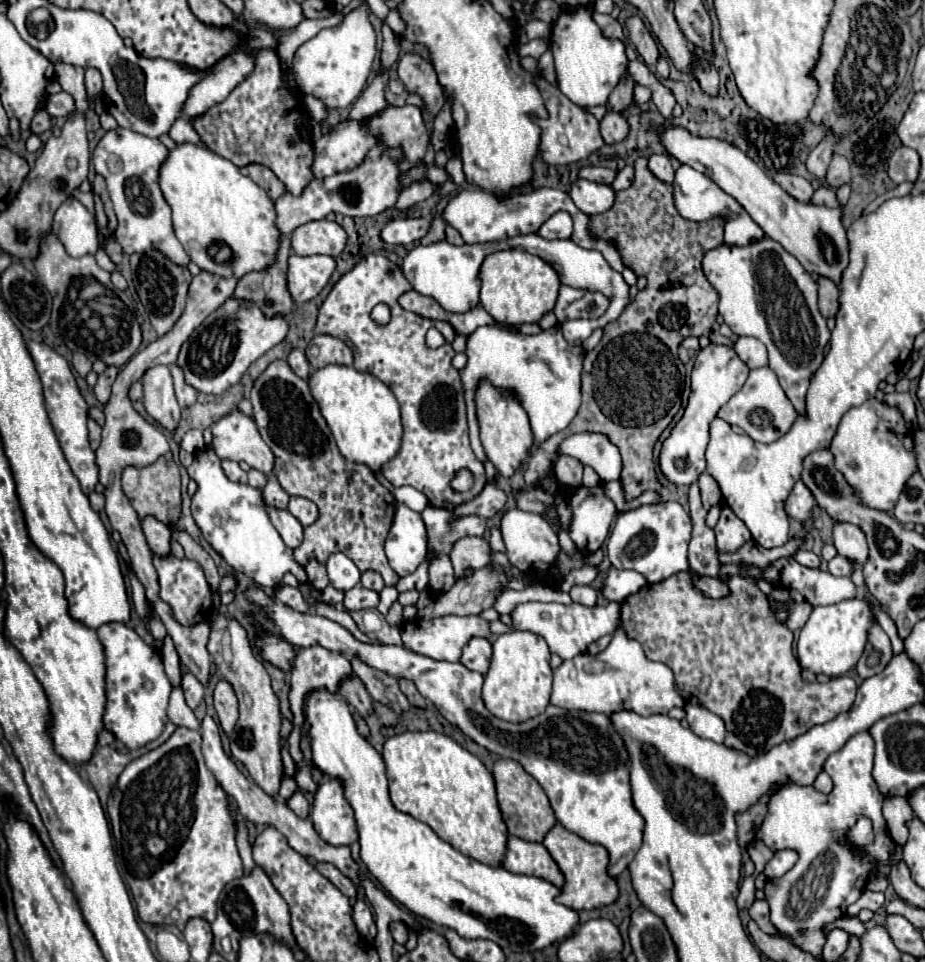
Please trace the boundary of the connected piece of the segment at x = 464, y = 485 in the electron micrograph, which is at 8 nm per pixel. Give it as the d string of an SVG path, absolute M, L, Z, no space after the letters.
M461 470L457 476L455 476L455 480L453 480L453 490L467 490L467 488L471 488L471 484L473 484L473 476L471 476L471 472L469 470Z

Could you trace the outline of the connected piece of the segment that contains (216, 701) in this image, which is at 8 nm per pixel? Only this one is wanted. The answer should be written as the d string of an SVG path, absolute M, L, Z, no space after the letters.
M219 682L215 686L215 692L213 692L213 706L215 706L215 712L219 716L219 726L225 734L231 734L233 728L235 728L235 722L237 722L237 698L233 694L233 688L227 684L227 682Z

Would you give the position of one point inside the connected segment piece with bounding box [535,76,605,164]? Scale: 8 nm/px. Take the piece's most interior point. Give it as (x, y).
(569, 134)

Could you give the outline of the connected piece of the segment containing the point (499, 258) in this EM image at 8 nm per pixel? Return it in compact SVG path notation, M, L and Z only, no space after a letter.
M501 250L489 254L479 268L479 280L481 306L495 318L495 322L509 326L539 322L545 312L553 310L561 286L557 272L545 260L519 250Z

